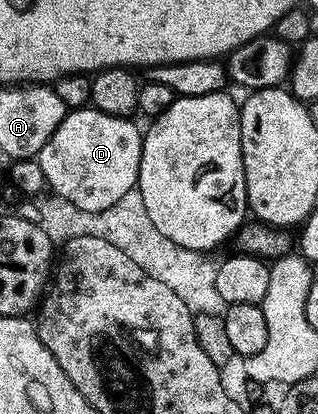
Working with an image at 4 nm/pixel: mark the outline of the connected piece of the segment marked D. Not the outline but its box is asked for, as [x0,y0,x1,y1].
[36,106,144,212]

